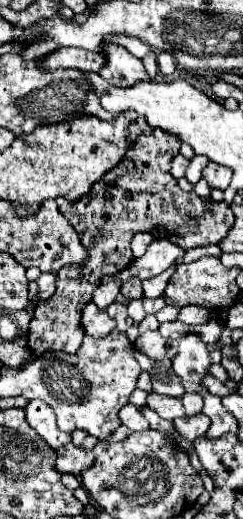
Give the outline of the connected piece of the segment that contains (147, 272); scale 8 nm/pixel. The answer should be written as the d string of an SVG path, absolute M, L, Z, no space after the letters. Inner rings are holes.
M154 239L154 241L150 243L148 251L144 253L144 257L134 259L134 261L132 261L132 265L130 265L128 269L120 271L120 275L114 275L114 277L120 277L120 279L122 279L122 283L126 283L126 279L130 279L130 277L140 277L140 279L156 277L156 275L160 275L162 271L166 271L168 267L172 267L180 257L184 257L184 253L186 253L186 251L182 251L182 247L178 247L178 245L174 245L174 243L166 241L166 239Z

